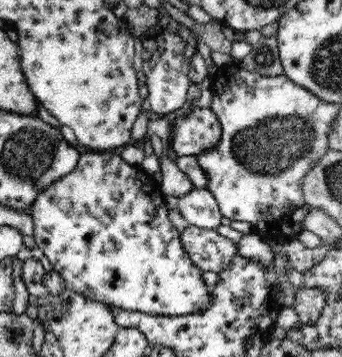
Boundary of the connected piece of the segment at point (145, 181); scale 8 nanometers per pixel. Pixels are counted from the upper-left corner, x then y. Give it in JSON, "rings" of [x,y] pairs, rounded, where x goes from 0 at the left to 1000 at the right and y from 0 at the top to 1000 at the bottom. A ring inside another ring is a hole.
{"rings":[[[272,423],[237,431],[225,468],[213,479],[140,518],[108,549],[108,557],[96,560],[88,597],[96,605],[96,661],[105,689],[140,720],[152,754],[161,762],[173,762],[178,776],[190,782],[193,807],[243,824],[249,832],[278,840],[278,846],[307,849],[307,857],[319,863],[430,877],[436,882],[529,885],[588,880],[611,868],[626,838],[617,815],[611,815],[614,804],[605,804],[599,787],[594,787],[591,754],[564,737],[547,700],[535,692],[526,647],[494,616],[494,605],[488,605],[497,585],[482,569],[485,549],[474,538],[468,510],[436,485],[427,485],[409,462],[392,465],[371,457],[354,437],[327,431],[319,423]]]}

